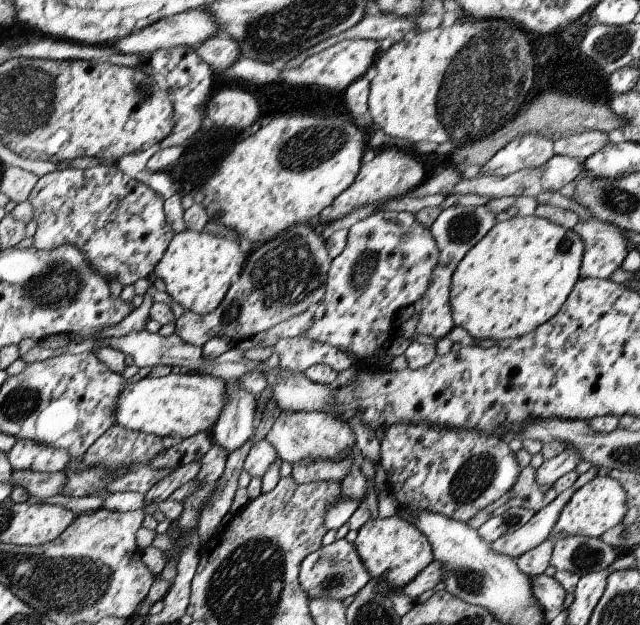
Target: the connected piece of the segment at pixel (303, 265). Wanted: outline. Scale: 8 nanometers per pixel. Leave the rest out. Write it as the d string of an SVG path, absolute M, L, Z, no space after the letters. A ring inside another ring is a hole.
M307 223L296 224L282 230L281 234L274 236L245 259L241 274L231 283L223 302L211 312L211 314L195 314L190 310L184 310L183 315L176 320L174 333L178 334L190 345L202 347L211 338L228 336L234 343L254 337L263 331L277 326L305 310L314 309L325 296L327 277L333 257L326 249L326 242L314 231L314 226Z

